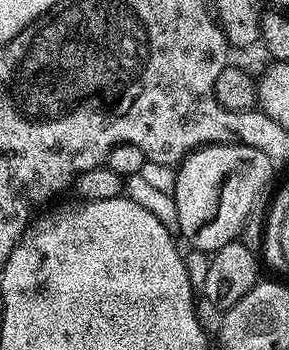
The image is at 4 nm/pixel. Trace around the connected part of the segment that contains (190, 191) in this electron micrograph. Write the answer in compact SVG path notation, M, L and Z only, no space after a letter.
M212 143L208 147L200 147L196 151L191 151L181 163L177 164L175 177L175 189L173 192L174 200L176 201L176 213L178 214L177 230L182 230L182 235L187 239L189 246L196 250L202 250L207 253L219 251L224 245L235 242L241 236L242 226L246 223L248 213L252 209L252 205L259 202L262 190L266 187L266 182L270 179L270 167L272 168L272 160L264 153L260 153L251 147L242 147L239 143Z

